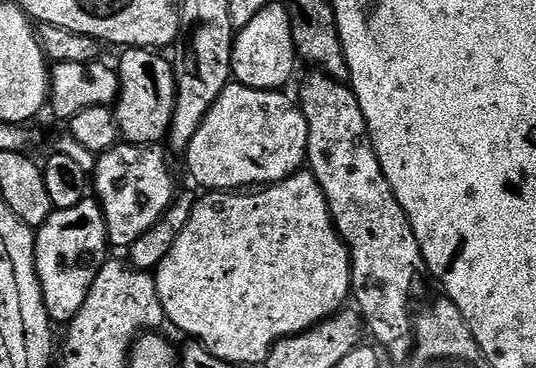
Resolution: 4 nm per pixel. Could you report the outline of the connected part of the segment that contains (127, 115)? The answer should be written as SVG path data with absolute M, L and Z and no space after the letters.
M126 48L121 57L119 72L121 91L115 102L115 116L120 136L131 145L156 145L166 140L169 124L173 121L173 108L177 102L177 80L173 74L173 62L164 52L156 49Z

